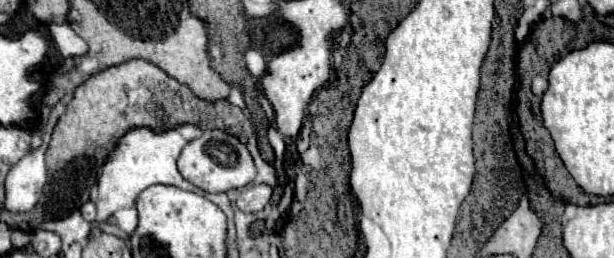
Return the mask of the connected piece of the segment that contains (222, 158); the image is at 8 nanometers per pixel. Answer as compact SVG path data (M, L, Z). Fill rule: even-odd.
M204 131L196 141L188 143L178 157L178 169L186 181L208 193L224 193L228 189L244 187L256 177L256 167L246 145L226 131Z

